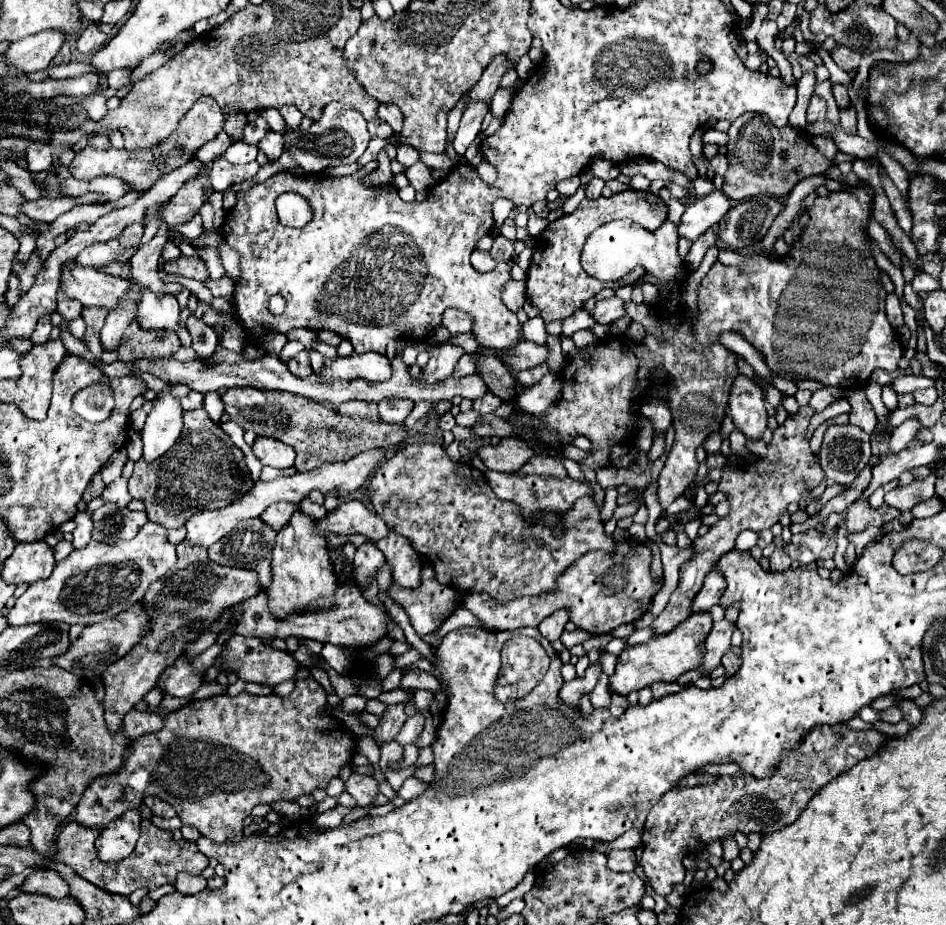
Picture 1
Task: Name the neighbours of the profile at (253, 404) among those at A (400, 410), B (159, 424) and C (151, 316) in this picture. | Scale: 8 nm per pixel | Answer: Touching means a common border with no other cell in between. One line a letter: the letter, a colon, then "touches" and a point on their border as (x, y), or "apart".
A: touches (378, 416)
B: apart
C: apart

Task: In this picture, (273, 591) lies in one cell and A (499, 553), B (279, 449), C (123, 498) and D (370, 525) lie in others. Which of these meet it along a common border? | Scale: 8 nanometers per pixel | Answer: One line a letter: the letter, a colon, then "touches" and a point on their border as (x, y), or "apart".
A: apart
B: apart
C: apart
D: touches (319, 529)

